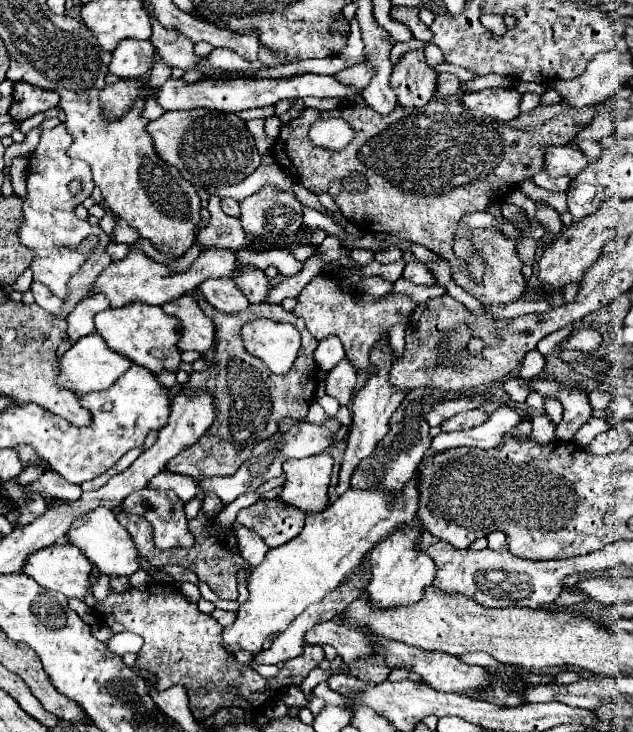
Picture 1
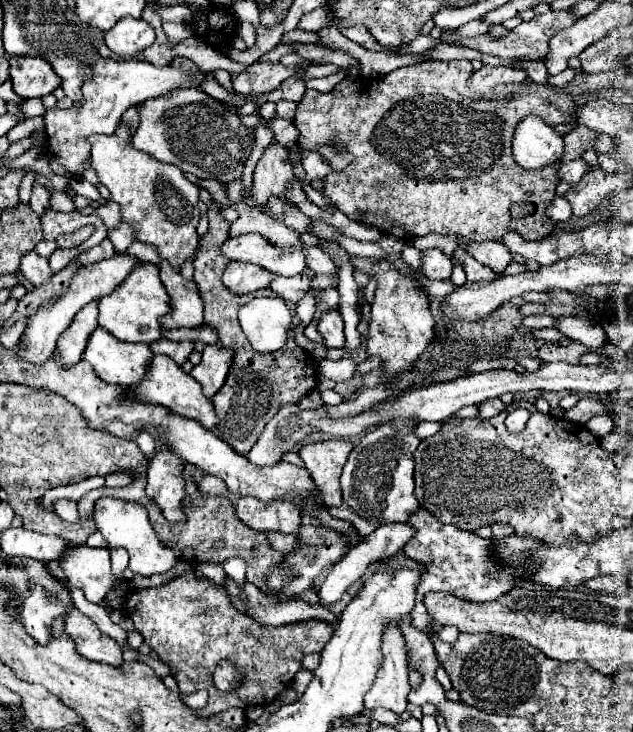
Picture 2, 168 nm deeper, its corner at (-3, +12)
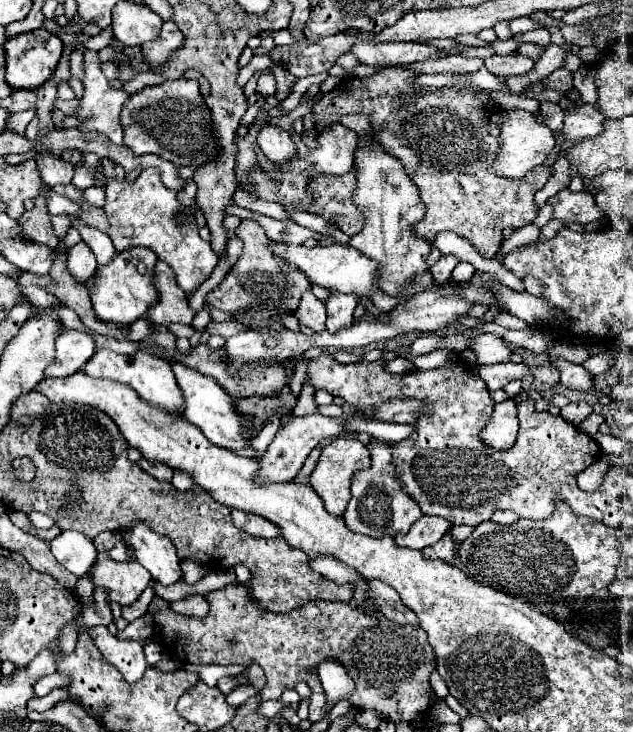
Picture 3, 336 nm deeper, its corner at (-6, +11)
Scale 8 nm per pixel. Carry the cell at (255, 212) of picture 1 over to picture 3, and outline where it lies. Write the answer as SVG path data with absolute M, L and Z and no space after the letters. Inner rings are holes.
M264 125L258 131L256 141L262 147L262 151L266 153L266 157L276 165L280 165L282 161L288 161L288 157L292 157L292 153L296 153L296 145L294 145L290 133L278 125Z

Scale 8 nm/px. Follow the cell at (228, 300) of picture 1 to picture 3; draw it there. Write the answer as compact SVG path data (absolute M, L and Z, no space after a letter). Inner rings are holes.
M244 219L236 227L236 237L242 239L242 255L238 257L236 265L230 269L230 273L224 277L224 281L212 289L204 303L208 307L230 311L230 313L246 313L256 311L262 305L266 309L282 309L282 311L296 311L300 305L300 297L312 289L310 279L296 269L296 265L290 265L288 261L276 257L270 249L274 243L262 229L262 225L254 219Z

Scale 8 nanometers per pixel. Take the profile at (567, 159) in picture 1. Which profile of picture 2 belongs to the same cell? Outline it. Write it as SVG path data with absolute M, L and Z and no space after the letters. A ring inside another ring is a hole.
M527 116L517 124L513 136L513 156L525 170L543 168L563 160L563 138L537 116Z

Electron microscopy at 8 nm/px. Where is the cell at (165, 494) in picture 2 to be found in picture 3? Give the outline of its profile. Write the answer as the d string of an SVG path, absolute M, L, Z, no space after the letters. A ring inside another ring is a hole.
M144 457L138 461L138 465L140 465L140 469L144 469L148 475L152 475L158 481L170 481L172 473L174 473L172 469L168 469L168 465L164 465L160 461L148 461Z

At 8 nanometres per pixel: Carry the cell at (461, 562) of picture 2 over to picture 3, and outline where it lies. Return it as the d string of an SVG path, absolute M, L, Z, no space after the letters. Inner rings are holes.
M442 537L436 545L430 545L428 549L424 549L424 557L428 559L440 559L444 563L452 563L452 557L456 557L456 549L458 549L458 543L452 541L452 537Z

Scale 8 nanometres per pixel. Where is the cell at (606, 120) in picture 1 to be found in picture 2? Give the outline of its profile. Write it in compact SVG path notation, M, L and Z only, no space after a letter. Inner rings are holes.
M581 124L575 126L573 132L569 132L563 140L565 140L565 156L563 160L575 160L581 158L581 154L589 148L593 148L595 140L597 140L599 132L593 132L591 128L585 128Z

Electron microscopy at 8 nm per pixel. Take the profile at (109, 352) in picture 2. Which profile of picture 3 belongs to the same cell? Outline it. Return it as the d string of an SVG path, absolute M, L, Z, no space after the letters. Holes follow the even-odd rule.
M100 349L84 365L84 373L94 379L110 379L116 383L124 383L124 385L132 387L138 393L138 397L142 397L150 405L164 409L172 417L182 417L184 397L182 397L182 391L176 383L172 369L170 369L170 363L166 359L160 359L160 357L144 353L144 351L136 351L134 355L120 355L120 353Z

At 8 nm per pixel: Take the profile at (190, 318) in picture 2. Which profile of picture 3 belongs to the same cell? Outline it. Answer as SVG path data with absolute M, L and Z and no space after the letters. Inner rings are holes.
M158 261L154 267L154 285L158 291L158 301L148 309L148 319L154 325L190 325L194 311L188 307L184 291L176 285L176 277L164 261Z

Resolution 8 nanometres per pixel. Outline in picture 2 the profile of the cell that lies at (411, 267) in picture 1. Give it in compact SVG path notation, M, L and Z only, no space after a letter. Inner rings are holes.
M425 250L421 254L421 268L419 270L431 280L445 280L451 276L453 262L449 256L445 256L439 250Z

